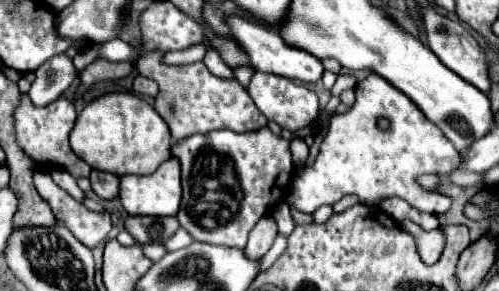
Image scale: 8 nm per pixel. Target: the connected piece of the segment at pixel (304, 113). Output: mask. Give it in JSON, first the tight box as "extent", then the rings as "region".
{"extent":[247,72,319,132],"region":[[[255,72],[247,92],[251,96],[251,100],[255,102],[255,106],[261,110],[261,114],[265,114],[267,120],[277,122],[281,128],[287,128],[291,132],[297,132],[309,124],[313,124],[319,116],[319,100],[317,94],[307,88],[305,84],[295,84],[289,78],[277,76],[277,74],[269,74],[269,72]]]}

